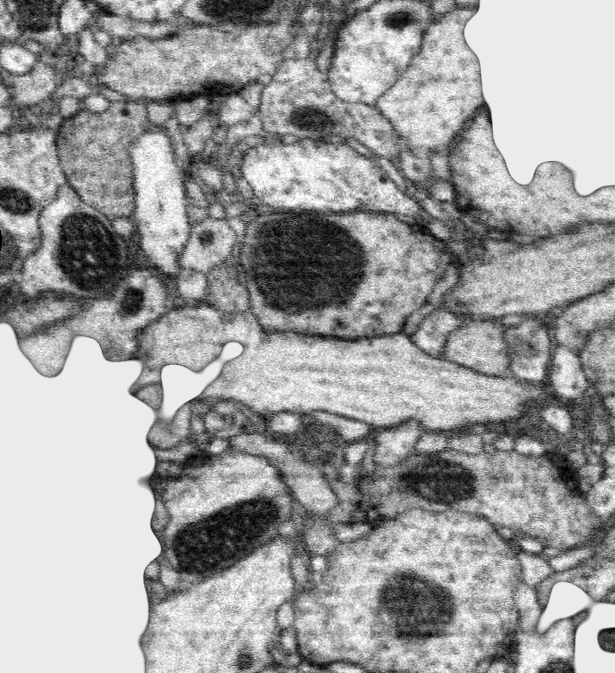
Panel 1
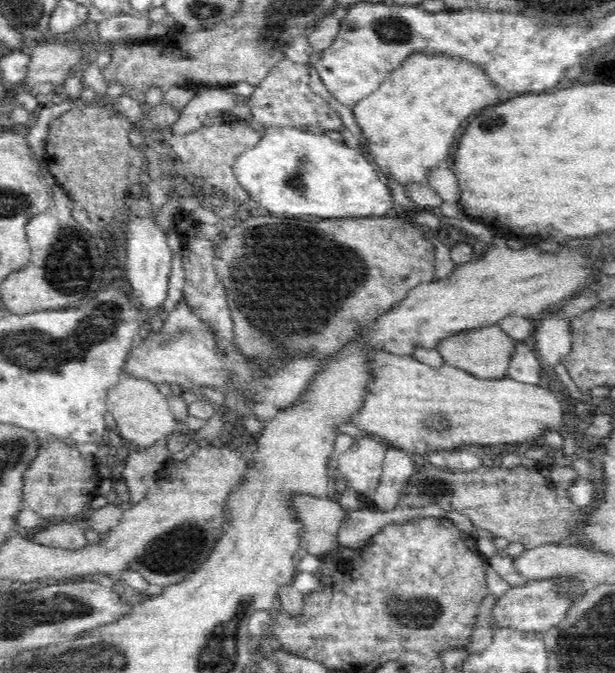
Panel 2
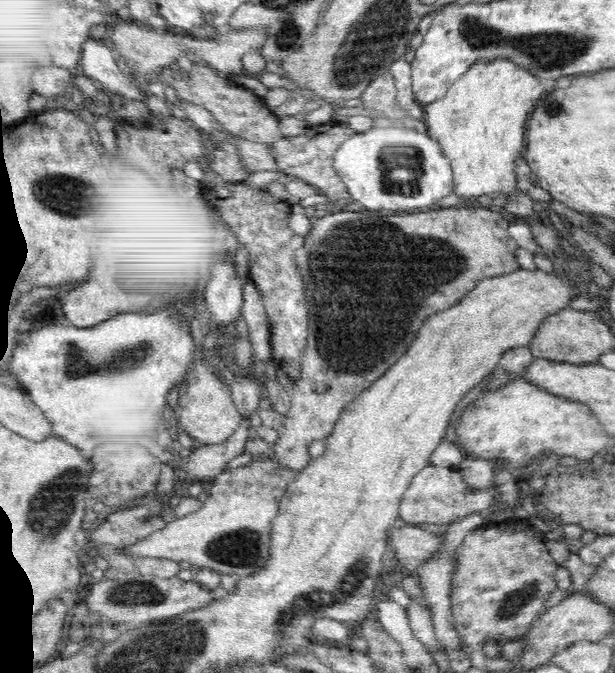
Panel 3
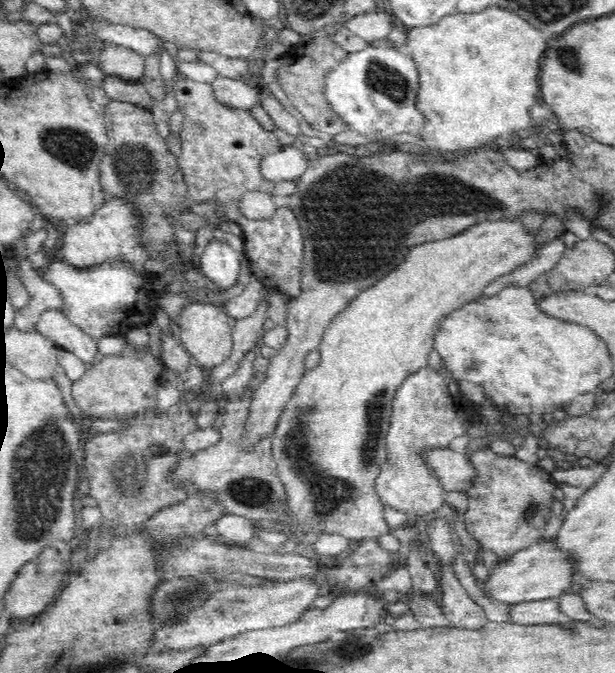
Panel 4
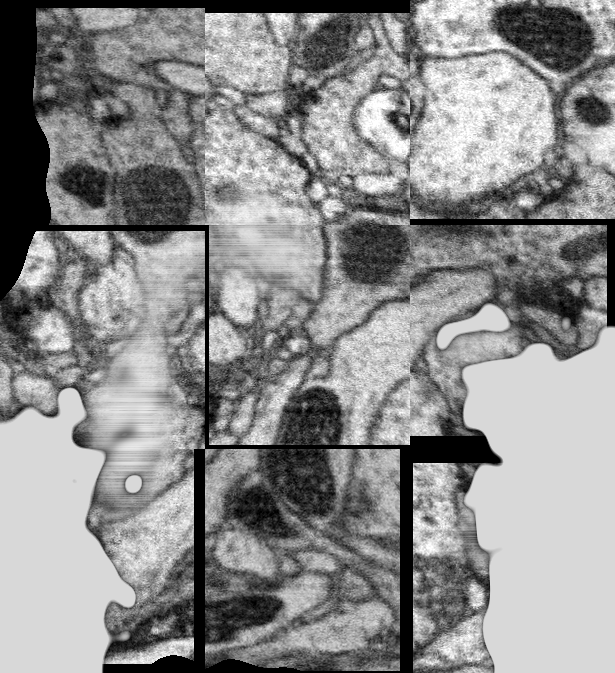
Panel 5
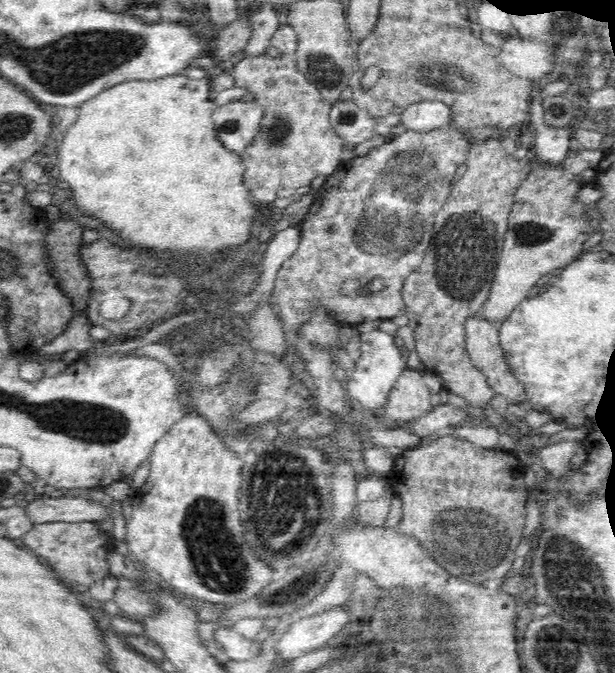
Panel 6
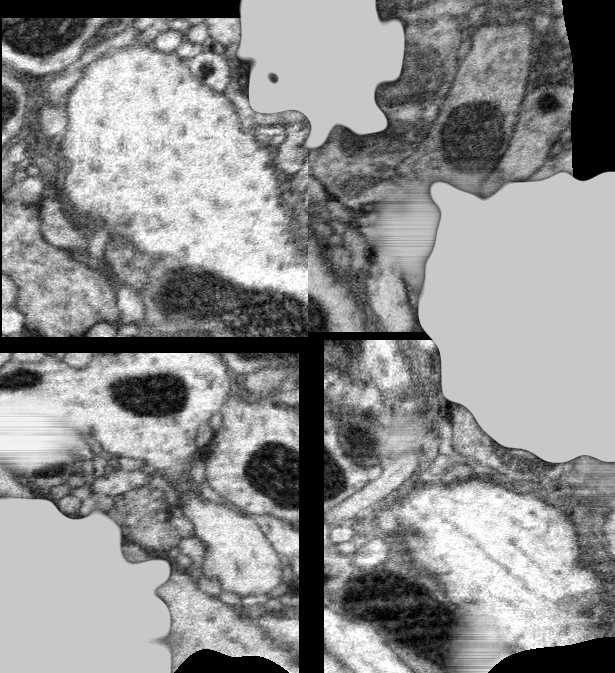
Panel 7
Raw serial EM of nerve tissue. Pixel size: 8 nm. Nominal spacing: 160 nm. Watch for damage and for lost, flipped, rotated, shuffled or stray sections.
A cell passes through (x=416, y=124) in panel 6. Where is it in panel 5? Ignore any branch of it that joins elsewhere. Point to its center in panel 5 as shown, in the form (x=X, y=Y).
(x=195, y=80)

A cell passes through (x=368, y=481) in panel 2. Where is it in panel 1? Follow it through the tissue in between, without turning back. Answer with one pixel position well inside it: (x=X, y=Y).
(x=395, y=445)

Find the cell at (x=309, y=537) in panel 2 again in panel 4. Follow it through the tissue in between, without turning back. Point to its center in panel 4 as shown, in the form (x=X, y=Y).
(x=458, y=473)

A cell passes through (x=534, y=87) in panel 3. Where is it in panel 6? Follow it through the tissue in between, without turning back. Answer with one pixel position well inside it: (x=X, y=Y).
(x=140, y=157)

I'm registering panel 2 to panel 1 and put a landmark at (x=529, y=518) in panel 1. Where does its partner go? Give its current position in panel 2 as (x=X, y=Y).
(x=508, y=528)

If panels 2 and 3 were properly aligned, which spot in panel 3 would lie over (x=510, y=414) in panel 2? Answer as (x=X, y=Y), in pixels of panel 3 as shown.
(x=593, y=406)

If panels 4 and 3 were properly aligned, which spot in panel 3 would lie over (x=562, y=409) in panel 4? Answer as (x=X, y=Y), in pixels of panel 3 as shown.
(x=572, y=474)

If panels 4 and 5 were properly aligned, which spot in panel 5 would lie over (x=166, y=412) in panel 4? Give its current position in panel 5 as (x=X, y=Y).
(x=170, y=433)

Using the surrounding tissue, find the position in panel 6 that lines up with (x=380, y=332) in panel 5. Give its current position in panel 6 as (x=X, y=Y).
(x=227, y=373)

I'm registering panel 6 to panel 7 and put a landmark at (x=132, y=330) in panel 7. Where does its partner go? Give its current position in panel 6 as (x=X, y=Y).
(x=90, y=355)

